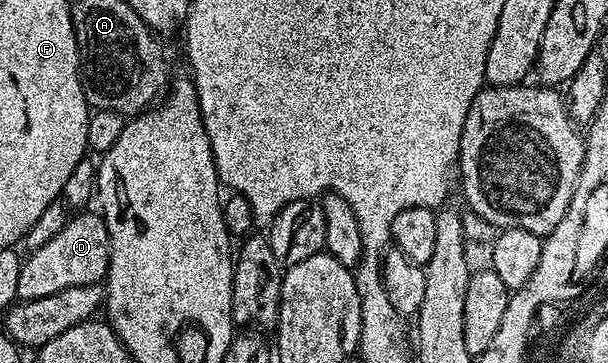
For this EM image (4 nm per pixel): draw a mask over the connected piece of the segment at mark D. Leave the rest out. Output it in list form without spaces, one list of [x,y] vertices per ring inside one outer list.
[[[82,210],[71,215],[66,221],[64,230],[60,230],[56,238],[44,242],[40,250],[29,253],[23,259],[18,287],[19,301],[48,298],[60,290],[102,284],[105,281],[110,261],[108,226],[97,211],[90,211]]]

